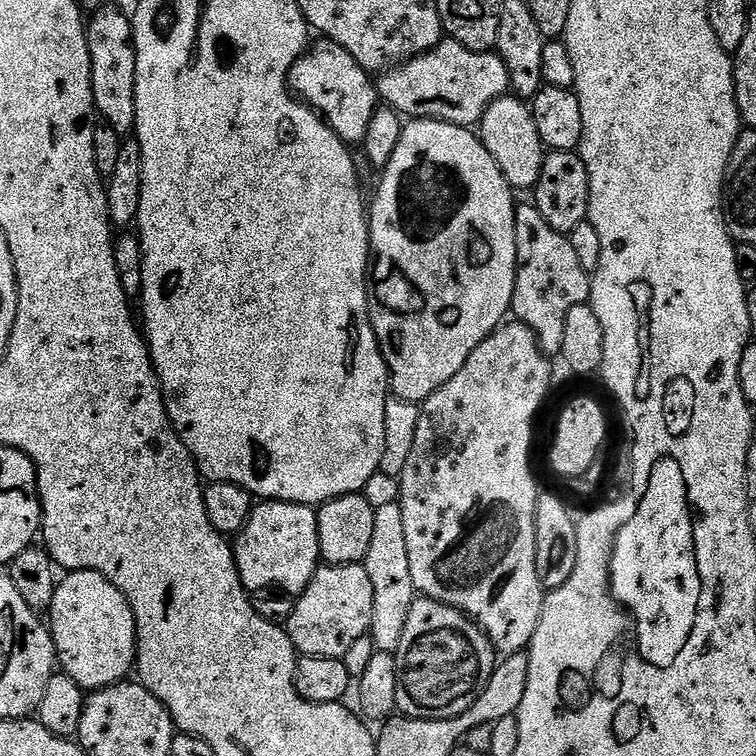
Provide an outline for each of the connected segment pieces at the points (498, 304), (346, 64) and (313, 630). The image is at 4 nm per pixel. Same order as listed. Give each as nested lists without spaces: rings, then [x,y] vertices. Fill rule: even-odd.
[[[412,118],[398,138],[398,147],[394,149],[390,162],[379,173],[380,185],[376,188],[376,197],[371,197],[368,212],[368,243],[370,245],[370,287],[368,289],[368,317],[376,335],[376,341],[388,367],[390,392],[393,397],[416,405],[423,405],[431,398],[462,366],[466,358],[478,350],[478,346],[492,332],[495,332],[512,311],[514,282],[516,281],[516,243],[514,242],[514,214],[518,203],[514,190],[506,182],[498,162],[490,158],[490,150],[480,140],[472,128],[463,128],[445,120],[422,120]]]
[[[320,38],[317,41],[294,62],[288,75],[289,89],[317,113],[334,134],[338,134],[342,143],[359,145],[366,136],[370,119],[380,106],[375,81],[350,50],[338,46],[333,40]]]
[[[329,564],[317,567],[306,590],[295,597],[293,612],[286,623],[286,631],[300,656],[343,658],[348,647],[358,638],[369,635],[371,615],[374,614],[374,587],[363,564]]]

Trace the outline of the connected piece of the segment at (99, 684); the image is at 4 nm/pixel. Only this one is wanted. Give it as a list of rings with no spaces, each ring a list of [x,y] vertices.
[[[72,570],[68,576],[56,585],[54,602],[48,607],[46,623],[52,633],[52,641],[56,647],[58,668],[63,675],[74,678],[78,686],[85,690],[109,688],[111,684],[121,683],[127,672],[133,671],[136,663],[136,623],[134,610],[130,602],[100,572]]]

